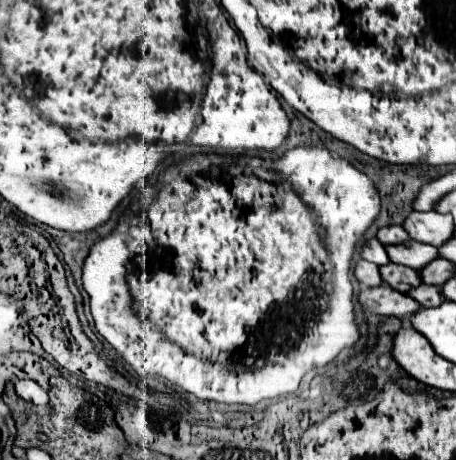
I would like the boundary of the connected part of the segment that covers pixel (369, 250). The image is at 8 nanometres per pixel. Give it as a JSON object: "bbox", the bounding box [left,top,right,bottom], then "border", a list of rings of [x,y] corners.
{"bbox":[362,237,390,265],"border":[[[376,237],[370,239],[370,241],[364,245],[364,249],[362,249],[362,257],[364,257],[366,261],[376,263],[376,265],[386,265],[386,263],[390,263],[388,253],[386,253],[386,247],[384,247]]]}

